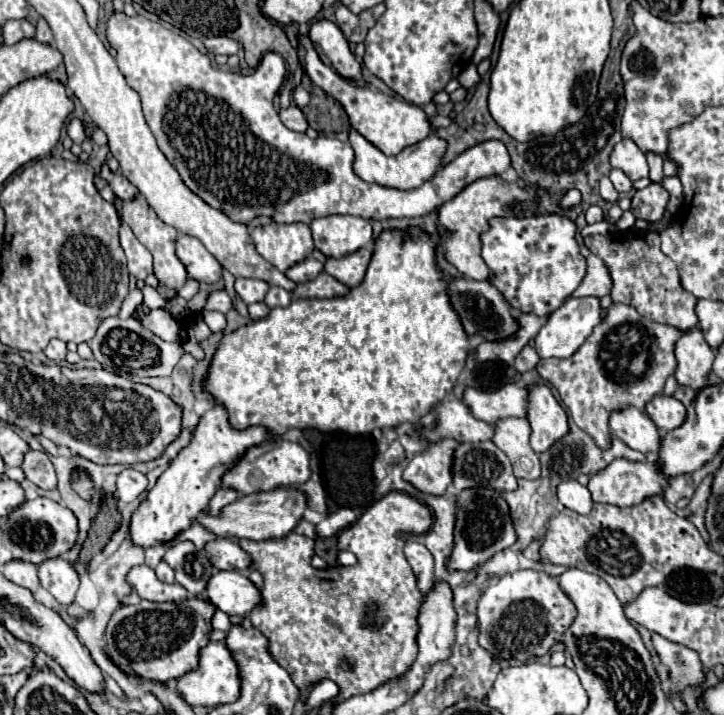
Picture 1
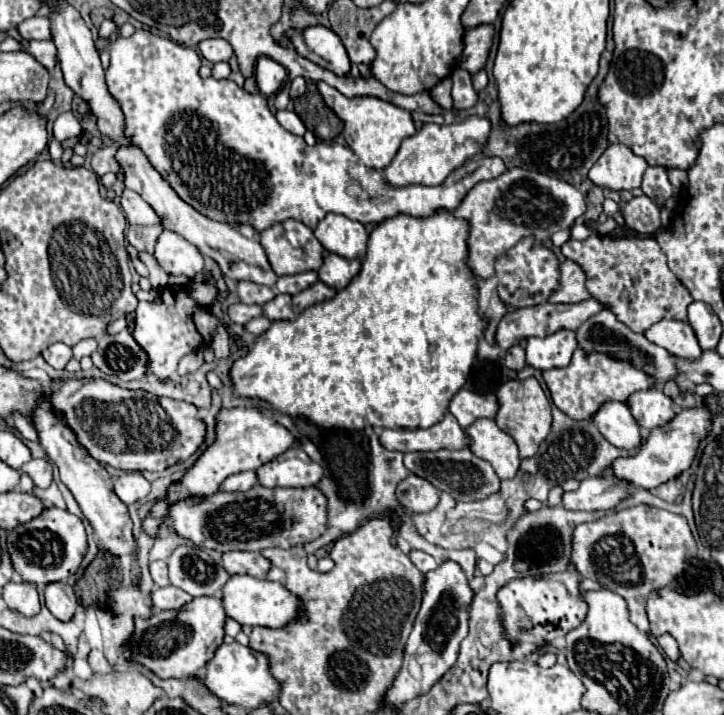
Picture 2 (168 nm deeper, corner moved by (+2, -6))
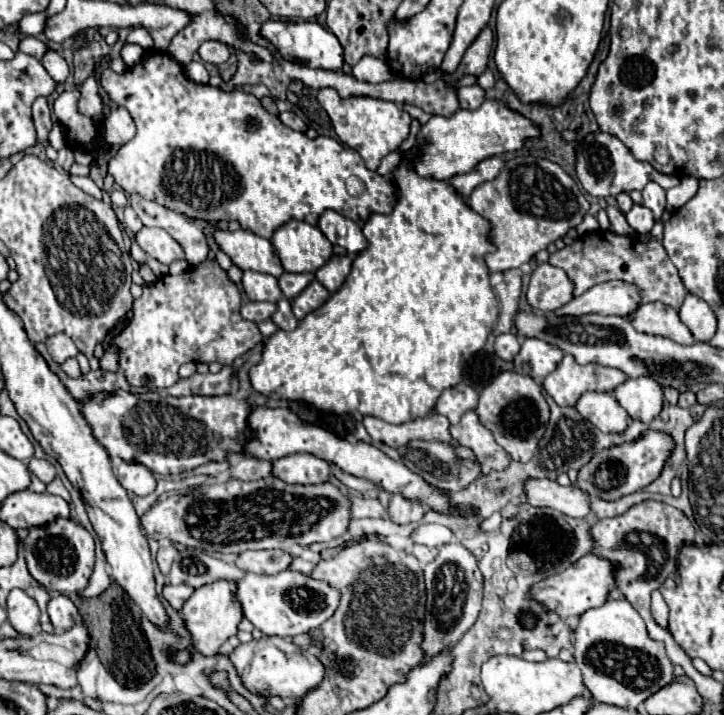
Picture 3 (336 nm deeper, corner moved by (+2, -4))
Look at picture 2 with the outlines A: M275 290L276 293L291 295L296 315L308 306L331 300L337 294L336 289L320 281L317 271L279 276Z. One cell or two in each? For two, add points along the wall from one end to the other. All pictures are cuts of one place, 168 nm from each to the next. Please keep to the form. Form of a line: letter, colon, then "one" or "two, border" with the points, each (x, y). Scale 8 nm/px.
A: two, border (318, 280), (304, 288), (291, 296)

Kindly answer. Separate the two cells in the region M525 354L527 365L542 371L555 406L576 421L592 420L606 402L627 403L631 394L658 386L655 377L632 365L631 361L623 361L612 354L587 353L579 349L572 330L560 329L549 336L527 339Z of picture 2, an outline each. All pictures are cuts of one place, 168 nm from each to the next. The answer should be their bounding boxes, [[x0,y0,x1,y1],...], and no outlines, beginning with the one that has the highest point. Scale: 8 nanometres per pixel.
[[525,329,579,371],[542,349,658,421]]

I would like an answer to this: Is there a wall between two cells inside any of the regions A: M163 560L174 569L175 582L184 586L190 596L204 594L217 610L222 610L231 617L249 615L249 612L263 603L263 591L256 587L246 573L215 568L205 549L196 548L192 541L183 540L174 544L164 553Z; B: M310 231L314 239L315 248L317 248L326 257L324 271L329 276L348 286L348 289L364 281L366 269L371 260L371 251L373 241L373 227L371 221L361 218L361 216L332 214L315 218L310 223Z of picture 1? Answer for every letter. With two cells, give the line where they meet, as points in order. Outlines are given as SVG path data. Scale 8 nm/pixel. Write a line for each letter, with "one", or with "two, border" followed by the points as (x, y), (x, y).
A: two, border (217, 569), (208, 580), (204, 593)
B: two, border (369, 247), (360, 247), (341, 257), (328, 257), (326, 259)

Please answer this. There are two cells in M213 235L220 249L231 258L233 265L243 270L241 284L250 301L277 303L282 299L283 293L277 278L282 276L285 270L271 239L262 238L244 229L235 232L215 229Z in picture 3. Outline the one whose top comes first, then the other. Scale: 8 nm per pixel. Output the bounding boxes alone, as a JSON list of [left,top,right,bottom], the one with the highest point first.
[[213,229,284,278],[241,271,283,303]]

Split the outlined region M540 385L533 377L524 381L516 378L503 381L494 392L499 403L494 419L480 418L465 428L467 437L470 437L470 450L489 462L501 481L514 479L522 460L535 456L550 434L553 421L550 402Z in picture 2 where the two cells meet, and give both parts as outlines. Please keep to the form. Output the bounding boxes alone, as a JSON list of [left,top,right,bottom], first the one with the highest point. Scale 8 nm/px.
[[493,378,552,458],[465,418,523,481]]

